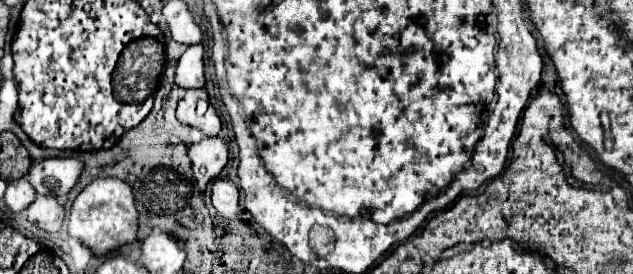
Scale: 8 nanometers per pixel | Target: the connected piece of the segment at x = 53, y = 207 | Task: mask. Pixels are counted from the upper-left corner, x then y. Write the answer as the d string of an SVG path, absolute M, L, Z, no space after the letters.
M38 196L28 208L28 220L46 232L58 232L64 220L64 208L52 196Z

